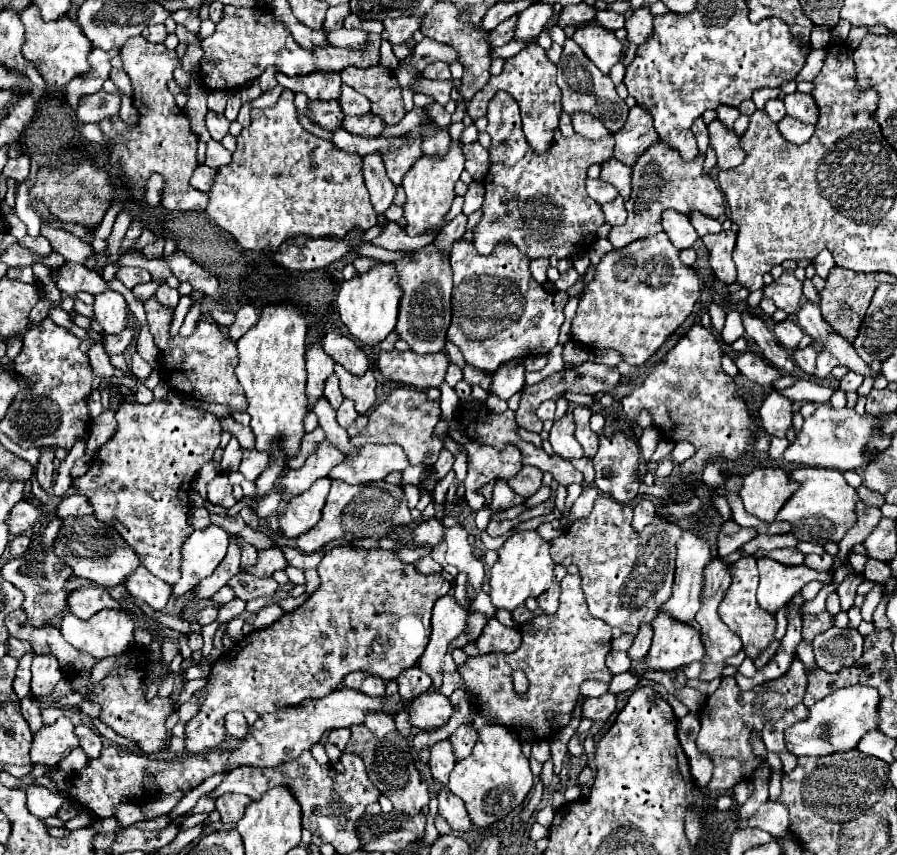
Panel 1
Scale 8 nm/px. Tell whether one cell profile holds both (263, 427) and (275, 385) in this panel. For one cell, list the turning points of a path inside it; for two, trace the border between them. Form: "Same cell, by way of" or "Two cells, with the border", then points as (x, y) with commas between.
Same cell, by way of (279, 407)

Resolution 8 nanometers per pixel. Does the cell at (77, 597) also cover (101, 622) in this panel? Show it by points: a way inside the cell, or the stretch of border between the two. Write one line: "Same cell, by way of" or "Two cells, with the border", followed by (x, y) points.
Two cells, with the border (68, 611), (69, 614), (74, 614), (76, 617), (86, 620), (93, 617), (96, 613), (102, 612), (102, 609), (121, 609), (125, 607)

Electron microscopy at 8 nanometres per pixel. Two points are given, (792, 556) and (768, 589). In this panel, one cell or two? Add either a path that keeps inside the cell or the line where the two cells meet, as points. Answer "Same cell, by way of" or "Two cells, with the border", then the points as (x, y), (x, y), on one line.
Two cells, with the border (757, 560), (762, 557), (769, 557), (770, 559), (774, 559), (774, 561), (779, 561), (780, 563), (783, 563), (784, 565), (803, 564)

